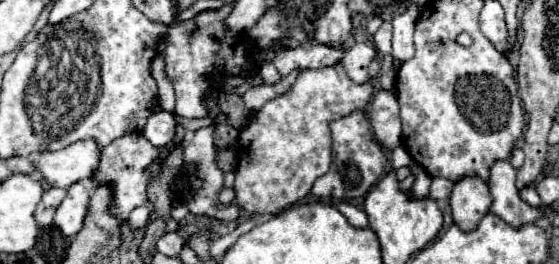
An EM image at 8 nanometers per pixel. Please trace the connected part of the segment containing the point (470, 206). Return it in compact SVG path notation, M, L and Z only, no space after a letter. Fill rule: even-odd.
M463 178L455 182L449 204L453 220L463 232L473 232L481 218L491 212L491 192L481 178Z

